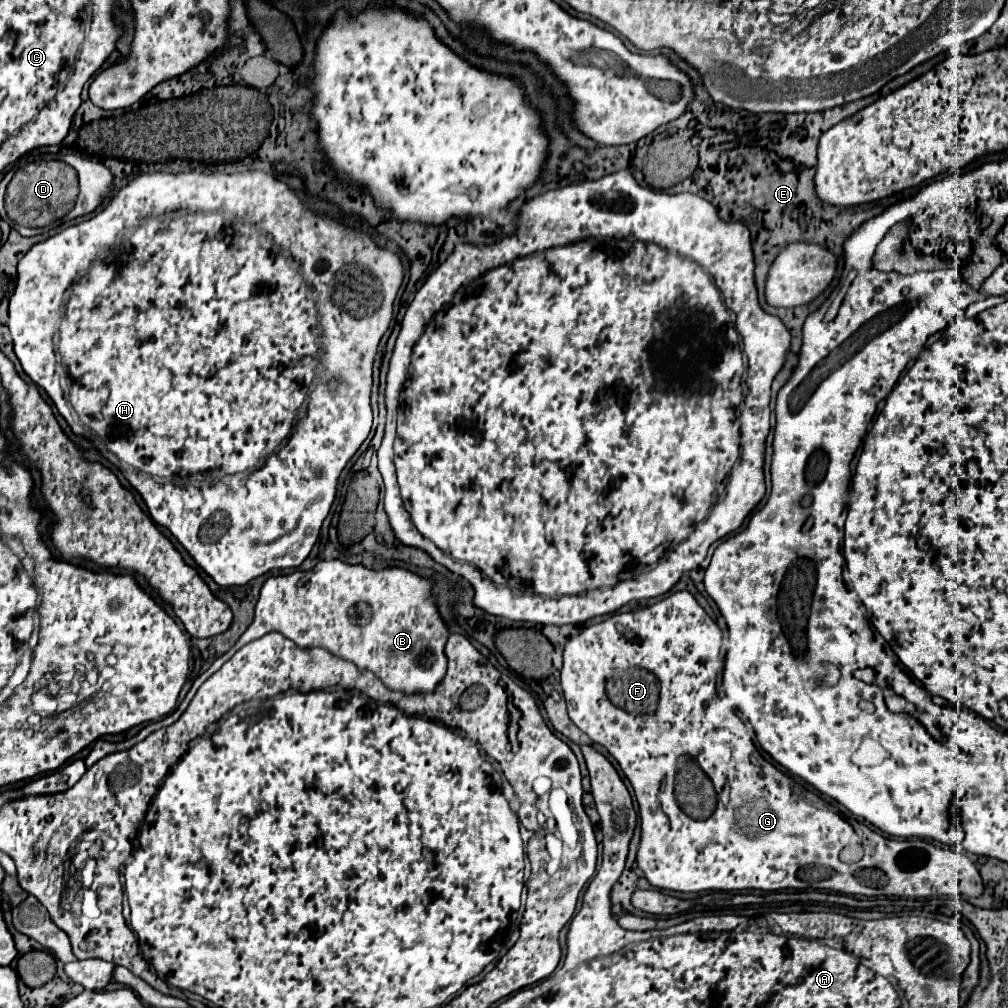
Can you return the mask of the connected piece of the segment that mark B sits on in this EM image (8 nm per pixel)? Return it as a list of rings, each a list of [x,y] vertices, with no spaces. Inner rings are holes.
[[[336,558],[320,560],[308,572],[296,570],[294,574],[288,574],[288,576],[270,576],[260,590],[260,598],[256,604],[256,616],[252,624],[246,628],[246,632],[238,638],[238,642],[228,652],[217,658],[208,670],[194,679],[178,709],[162,721],[147,724],[135,736],[121,742],[98,740],[94,748],[90,750],[90,754],[86,756],[86,766],[90,768],[94,762],[98,762],[100,758],[112,752],[128,750],[152,732],[176,722],[188,707],[198,688],[214,672],[218,671],[236,650],[240,650],[244,644],[256,638],[262,638],[268,632],[280,632],[304,650],[324,648],[332,656],[354,662],[358,670],[372,672],[390,690],[402,692],[406,696],[434,692],[440,680],[444,680],[444,672],[448,668],[444,644],[450,636],[450,628],[438,612],[434,584],[436,582],[432,578],[424,578],[404,568],[390,566],[383,570],[373,570],[360,564],[345,564]],[[357,601],[360,604],[360,610],[366,608],[366,616],[370,618],[370,622],[364,624],[364,618],[360,618],[360,614],[356,614],[354,618],[352,606]]]

